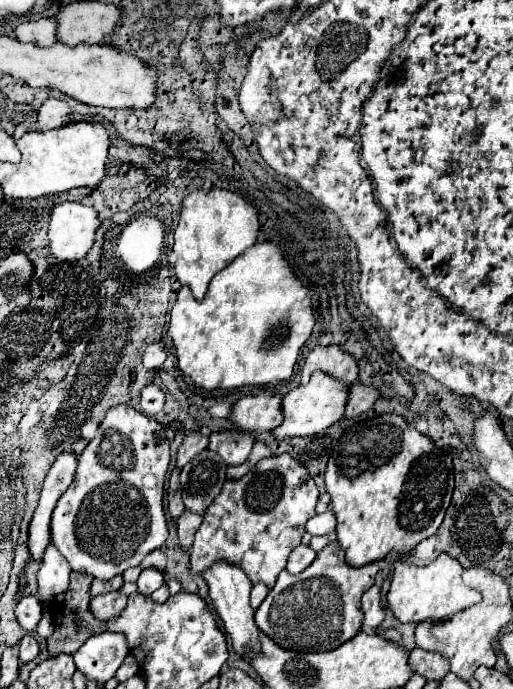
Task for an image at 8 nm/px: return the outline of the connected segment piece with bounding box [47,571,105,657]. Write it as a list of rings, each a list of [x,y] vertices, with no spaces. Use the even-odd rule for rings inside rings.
[[[71,573],[71,585],[63,593],[61,603],[63,617],[57,617],[55,633],[47,639],[51,657],[59,653],[75,653],[91,635],[105,631],[105,623],[89,613],[91,581],[93,577],[87,573]]]

